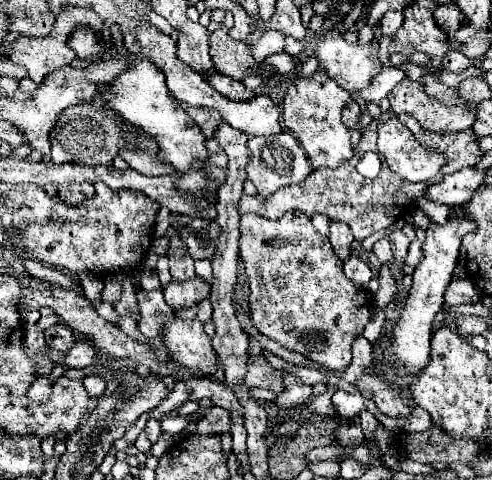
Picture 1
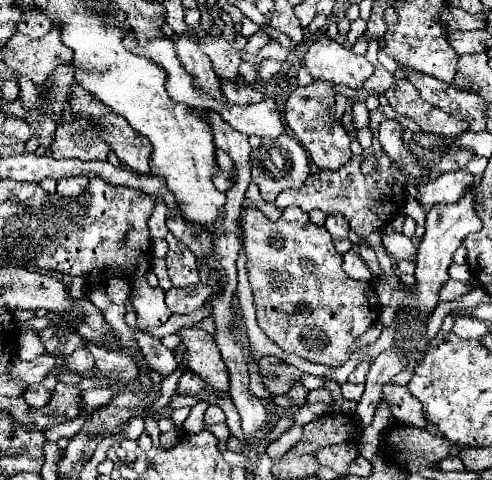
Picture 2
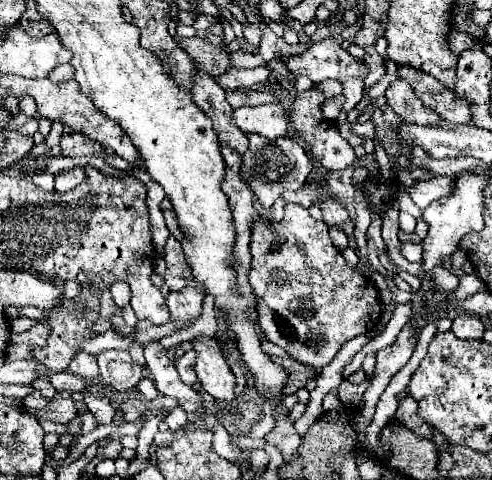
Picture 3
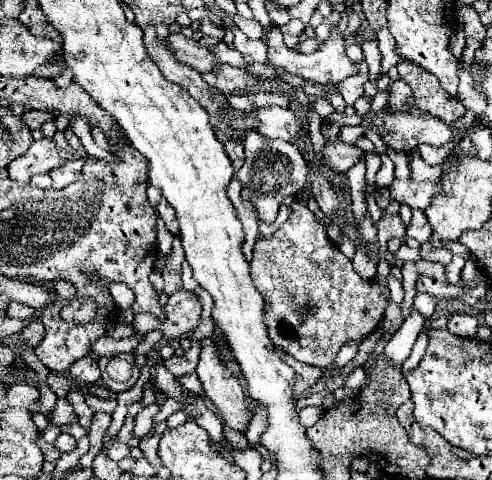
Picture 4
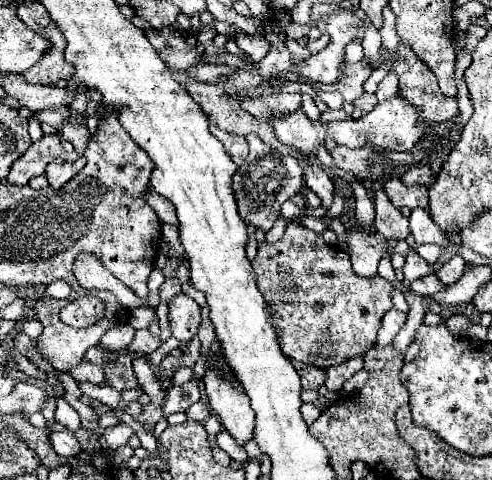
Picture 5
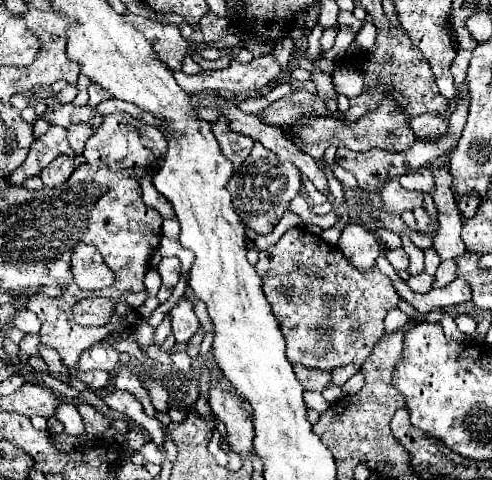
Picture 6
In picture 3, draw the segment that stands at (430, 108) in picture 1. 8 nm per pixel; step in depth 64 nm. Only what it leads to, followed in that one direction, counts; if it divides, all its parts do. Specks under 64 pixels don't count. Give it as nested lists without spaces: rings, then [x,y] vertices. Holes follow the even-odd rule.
[[[398,78],[390,84],[390,88],[386,90],[386,100],[388,100],[388,106],[402,120],[416,122],[416,124],[434,124],[434,122],[438,124],[438,122],[442,122],[436,116],[436,112],[432,112],[430,108],[424,108],[424,104],[420,104],[420,100],[412,92],[410,84],[402,78]]]

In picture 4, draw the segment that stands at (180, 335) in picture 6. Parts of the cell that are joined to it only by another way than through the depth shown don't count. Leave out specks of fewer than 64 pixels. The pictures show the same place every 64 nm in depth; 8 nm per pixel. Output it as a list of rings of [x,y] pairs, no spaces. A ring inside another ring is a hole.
[[[188,290],[172,294],[164,310],[168,316],[164,322],[164,336],[176,340],[186,340],[190,332],[194,332],[194,328],[198,326],[202,314],[202,306],[196,294]]]

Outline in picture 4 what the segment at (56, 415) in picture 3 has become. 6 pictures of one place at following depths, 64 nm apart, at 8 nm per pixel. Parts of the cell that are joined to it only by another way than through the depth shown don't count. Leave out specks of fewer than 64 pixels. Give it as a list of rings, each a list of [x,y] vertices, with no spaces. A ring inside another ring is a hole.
[[[58,398],[56,410],[50,414],[50,418],[52,418],[52,422],[54,422],[56,426],[64,426],[64,424],[76,422],[76,414],[74,414],[74,410],[72,410],[72,404],[70,404],[66,398]]]

